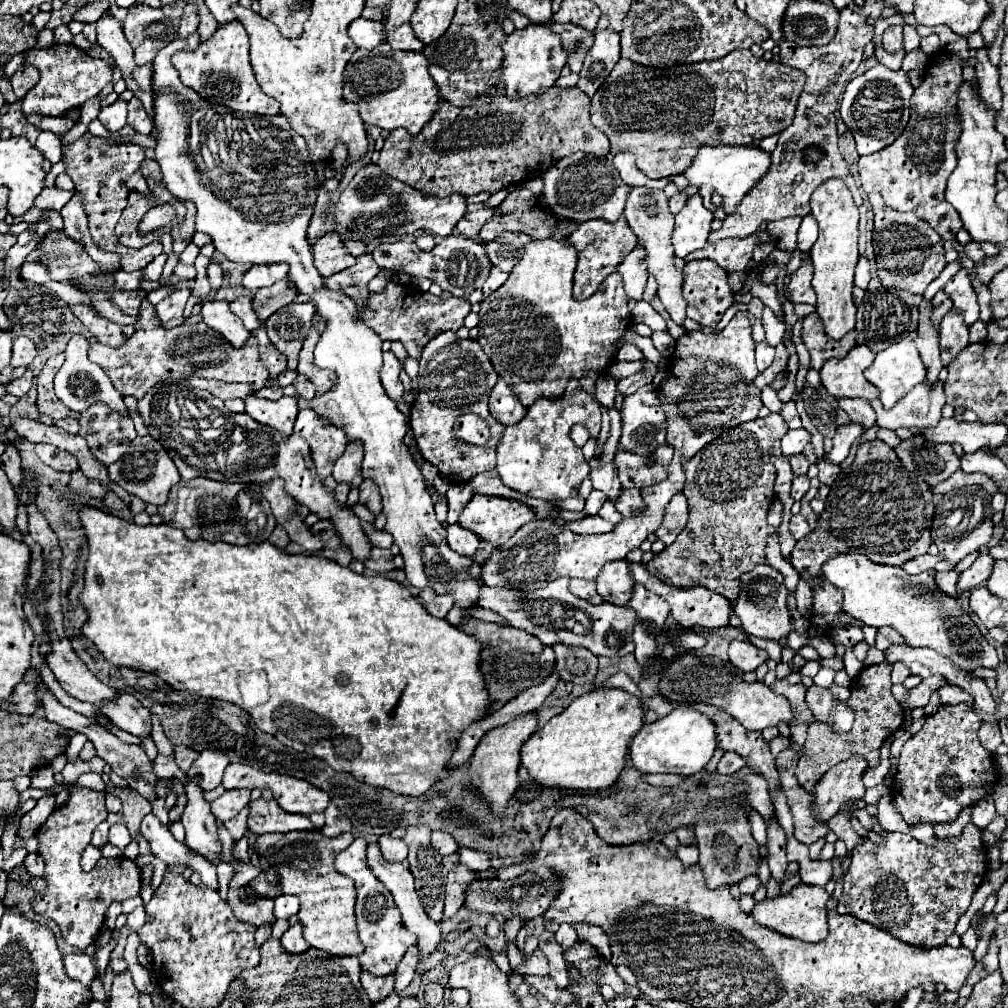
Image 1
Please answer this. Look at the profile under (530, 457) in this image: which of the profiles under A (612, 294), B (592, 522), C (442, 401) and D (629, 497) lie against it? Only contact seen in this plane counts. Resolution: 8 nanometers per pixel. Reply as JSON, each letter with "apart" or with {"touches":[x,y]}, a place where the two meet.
{"A":{"touches":[554,398]},"B":"apart","C":{"touches":[496,448]},"D":"apart"}

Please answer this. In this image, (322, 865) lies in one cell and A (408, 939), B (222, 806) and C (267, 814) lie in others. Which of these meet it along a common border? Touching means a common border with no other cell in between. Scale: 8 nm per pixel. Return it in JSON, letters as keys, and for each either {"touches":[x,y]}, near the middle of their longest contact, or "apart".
{"A":{"touches":[356,893]},"B":"apart","C":{"touches":[288,831]}}

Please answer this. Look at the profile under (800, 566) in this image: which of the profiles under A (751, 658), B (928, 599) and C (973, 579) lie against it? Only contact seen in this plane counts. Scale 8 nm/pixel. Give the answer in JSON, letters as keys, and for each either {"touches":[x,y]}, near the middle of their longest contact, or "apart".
{"A":"apart","B":{"touches":[846,553]},"C":"apart"}

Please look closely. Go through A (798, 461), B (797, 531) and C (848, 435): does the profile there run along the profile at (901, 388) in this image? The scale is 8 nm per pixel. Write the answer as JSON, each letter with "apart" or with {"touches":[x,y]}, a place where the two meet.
{"A":"apart","B":"apart","C":"apart"}

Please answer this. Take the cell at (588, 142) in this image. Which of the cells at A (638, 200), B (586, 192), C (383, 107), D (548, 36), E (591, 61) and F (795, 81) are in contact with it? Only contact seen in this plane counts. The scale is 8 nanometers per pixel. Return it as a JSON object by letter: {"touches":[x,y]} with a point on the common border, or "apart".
{"A":"apart","B":{"touches":[563,158]},"C":{"touches":[422,127]},"D":{"touches":[528,95]},"E":{"touches":[583,91]},"F":{"touches":[597,128]}}

